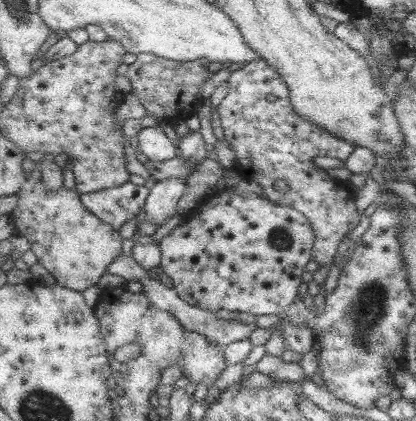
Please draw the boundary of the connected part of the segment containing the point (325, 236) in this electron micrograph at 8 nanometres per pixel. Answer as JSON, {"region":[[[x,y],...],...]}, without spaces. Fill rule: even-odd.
{"region":[[[263,60],[247,62],[242,68],[229,72],[229,79],[225,82],[227,94],[216,110],[223,129],[223,138],[235,156],[234,168],[238,171],[241,179],[257,183],[263,189],[265,199],[300,212],[308,220],[313,231],[310,259],[316,262],[319,267],[331,263],[335,252],[337,252],[339,240],[357,226],[360,214],[355,211],[353,202],[355,195],[346,187],[346,182],[329,177],[327,173],[324,173],[323,168],[317,167],[312,160],[315,156],[322,156],[344,161],[354,146],[350,142],[329,135],[325,129],[303,121],[299,115],[295,114],[293,106],[289,103],[289,91],[283,85],[283,80],[279,79],[275,70],[271,69]],[[275,180],[282,180],[287,184],[289,190],[287,192],[274,190],[273,182]]]}

